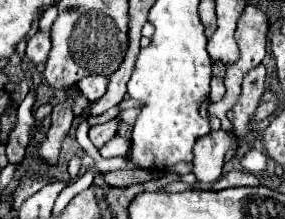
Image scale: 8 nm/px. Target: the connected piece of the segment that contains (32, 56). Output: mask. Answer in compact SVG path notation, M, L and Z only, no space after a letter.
M37 32L33 38L29 38L27 42L27 58L37 66L37 64L45 64L49 60L49 52L51 52L51 38L47 32Z

